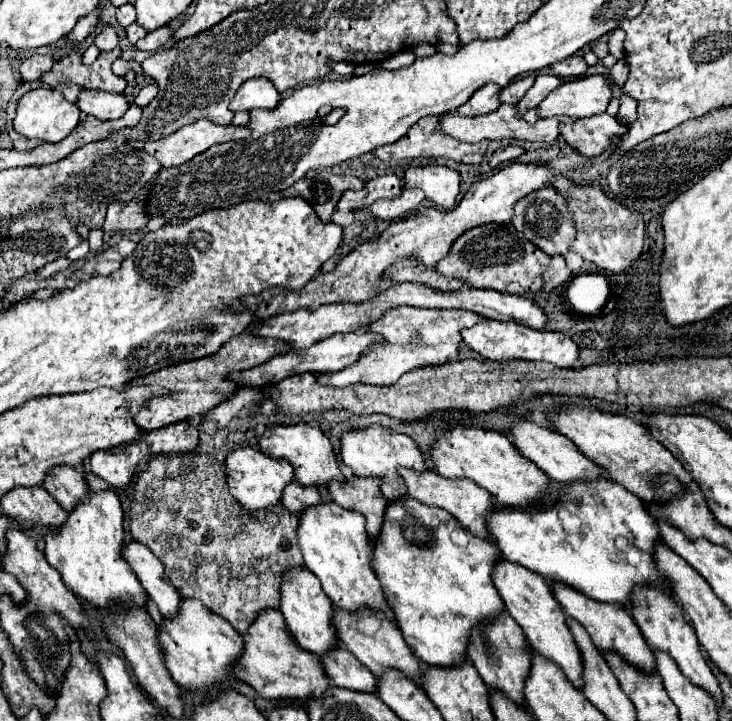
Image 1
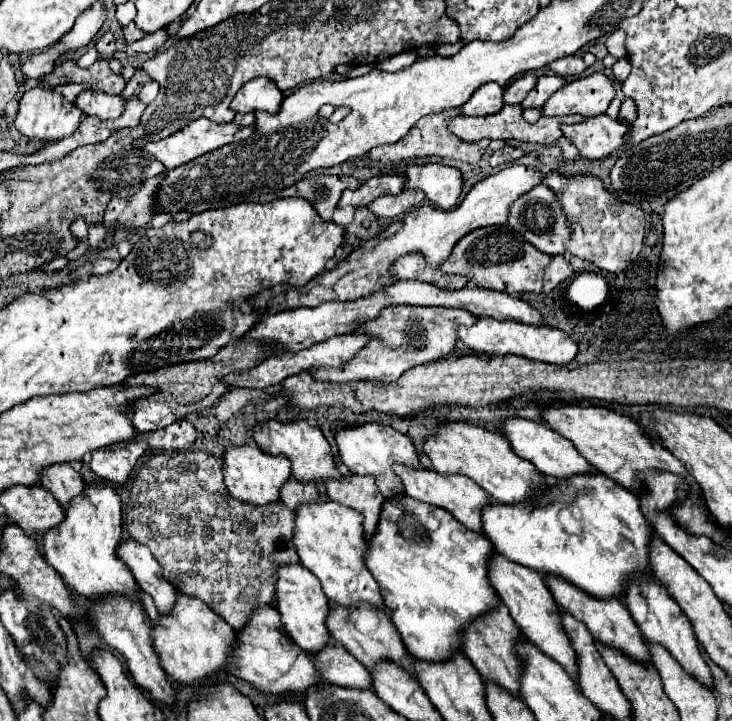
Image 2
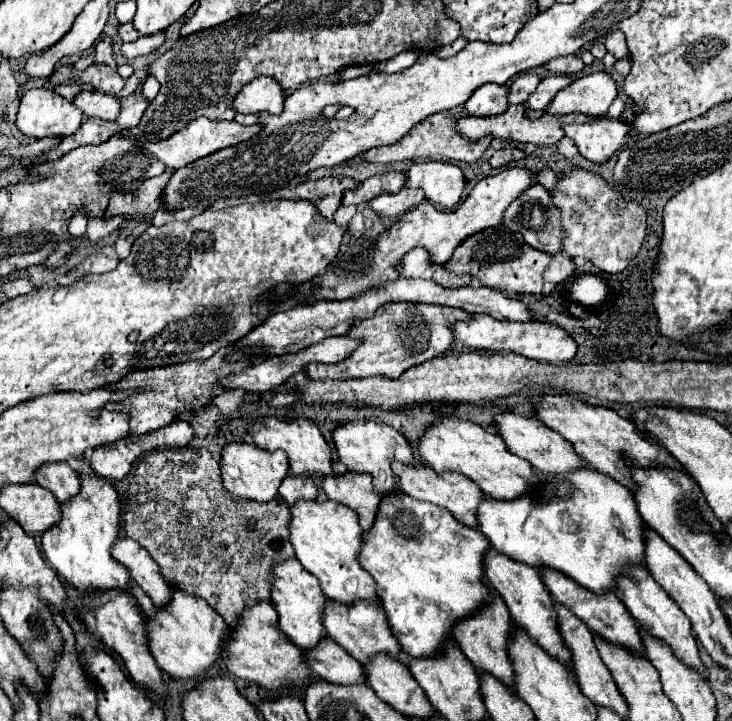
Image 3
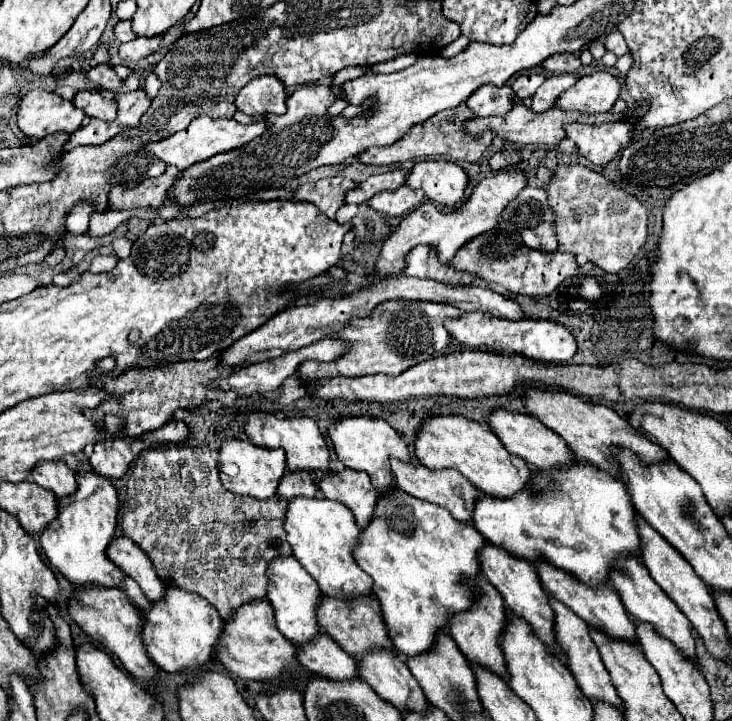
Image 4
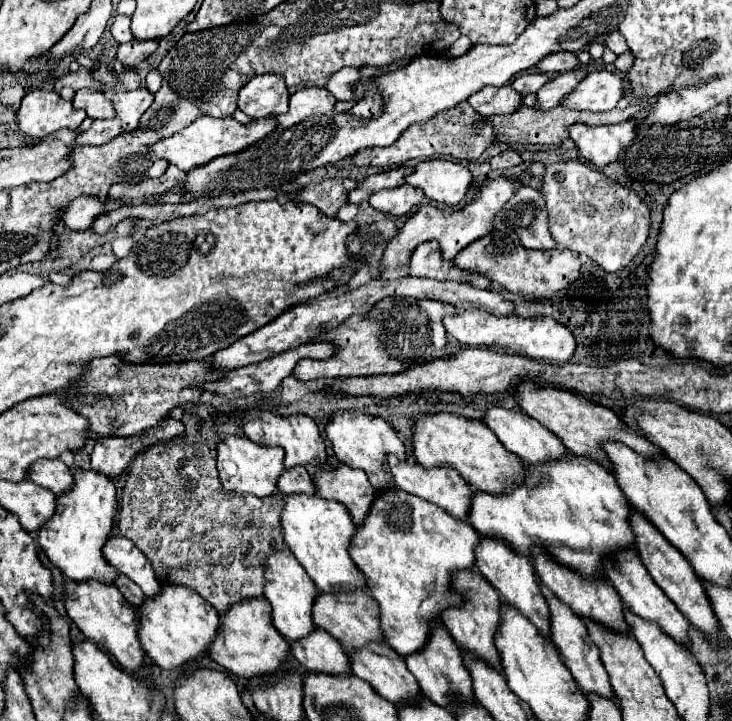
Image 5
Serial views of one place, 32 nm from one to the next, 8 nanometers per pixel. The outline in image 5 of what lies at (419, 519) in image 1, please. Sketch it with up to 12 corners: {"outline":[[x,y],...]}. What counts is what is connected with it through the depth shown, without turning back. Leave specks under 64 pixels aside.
{"outline":[[400,488],[378,492],[350,556],[384,638],[420,652],[480,534]]}

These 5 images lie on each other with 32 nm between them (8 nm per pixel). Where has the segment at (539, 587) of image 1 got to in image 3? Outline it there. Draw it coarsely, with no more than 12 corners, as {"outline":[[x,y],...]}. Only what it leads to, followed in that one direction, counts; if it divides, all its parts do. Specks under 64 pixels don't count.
{"outline":[[490,548],[484,572],[512,620],[574,672],[542,572]]}

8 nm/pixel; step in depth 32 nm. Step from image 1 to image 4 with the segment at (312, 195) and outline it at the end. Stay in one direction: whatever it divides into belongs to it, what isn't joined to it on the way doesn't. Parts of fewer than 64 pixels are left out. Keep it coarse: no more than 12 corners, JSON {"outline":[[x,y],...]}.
{"outline":[[334,176],[302,184],[294,200],[312,202],[334,218],[352,180]]}

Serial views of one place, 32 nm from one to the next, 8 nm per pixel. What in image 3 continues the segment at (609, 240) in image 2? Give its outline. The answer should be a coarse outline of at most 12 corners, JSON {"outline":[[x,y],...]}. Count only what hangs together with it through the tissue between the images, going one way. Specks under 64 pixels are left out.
{"outline":[[560,174],[564,252],[622,272],[646,212],[602,176]]}

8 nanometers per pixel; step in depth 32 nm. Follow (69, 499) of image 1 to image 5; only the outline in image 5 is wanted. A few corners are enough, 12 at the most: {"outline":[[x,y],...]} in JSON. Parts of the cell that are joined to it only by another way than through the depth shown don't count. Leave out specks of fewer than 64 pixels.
{"outline":[[38,460],[30,480],[56,496],[74,486],[74,474],[62,460]]}

